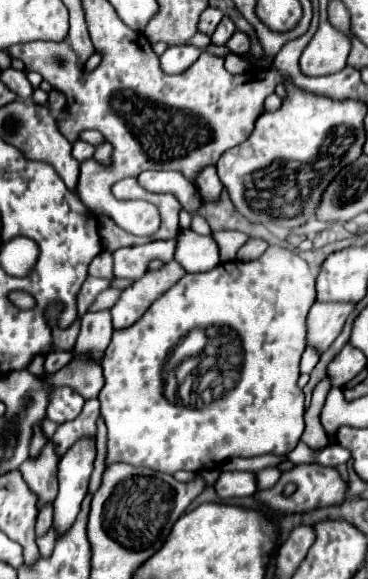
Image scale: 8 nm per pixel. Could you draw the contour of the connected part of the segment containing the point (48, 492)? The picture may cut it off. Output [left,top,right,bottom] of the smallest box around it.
[20,442,58,510]

